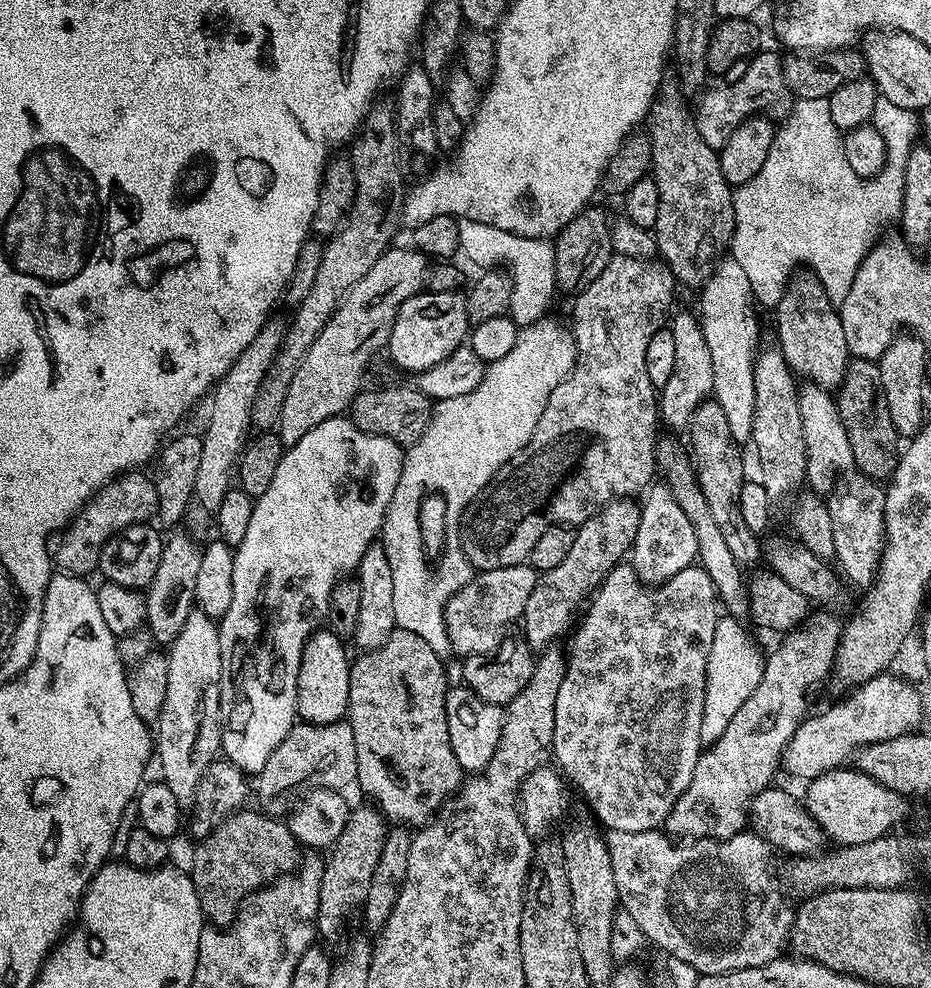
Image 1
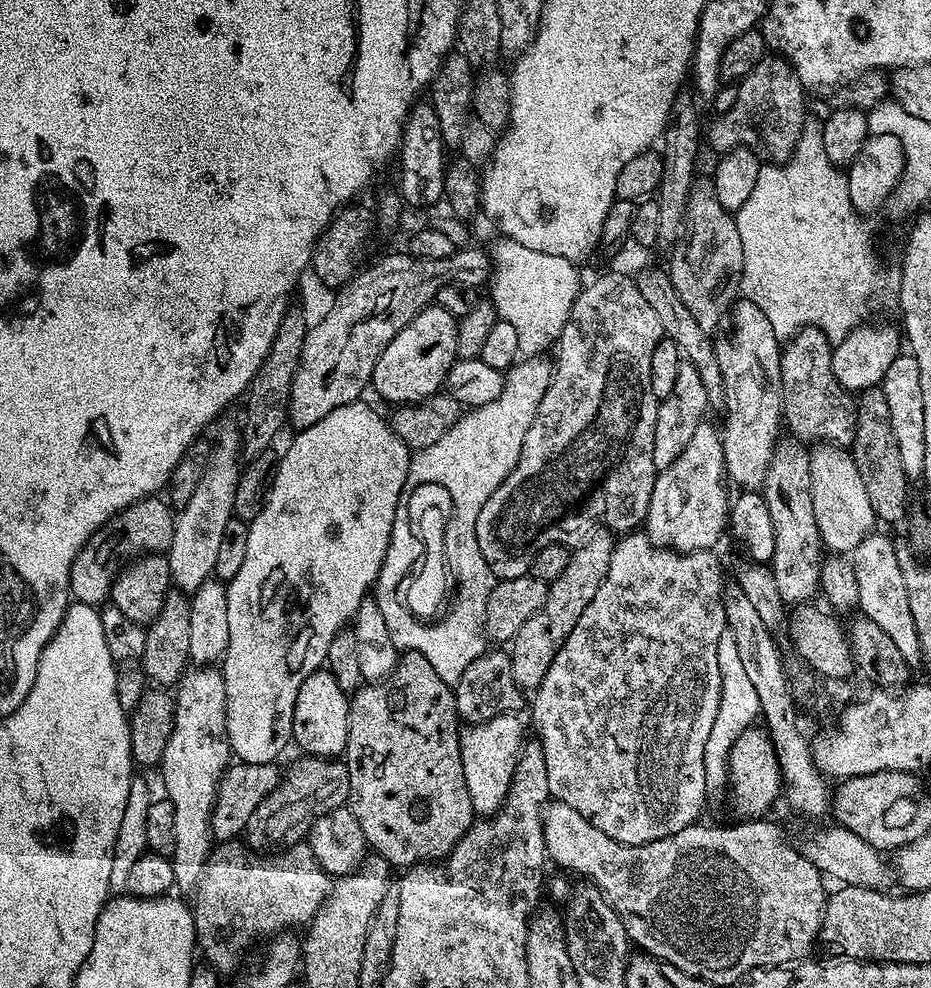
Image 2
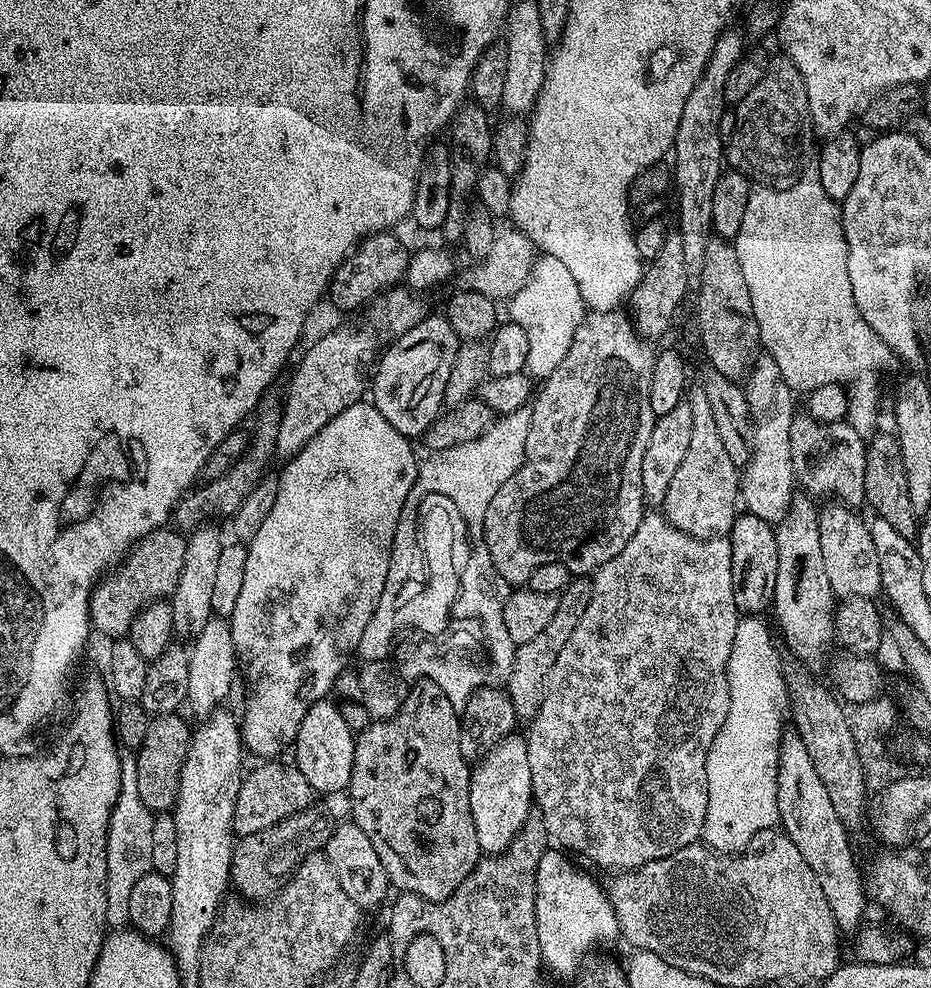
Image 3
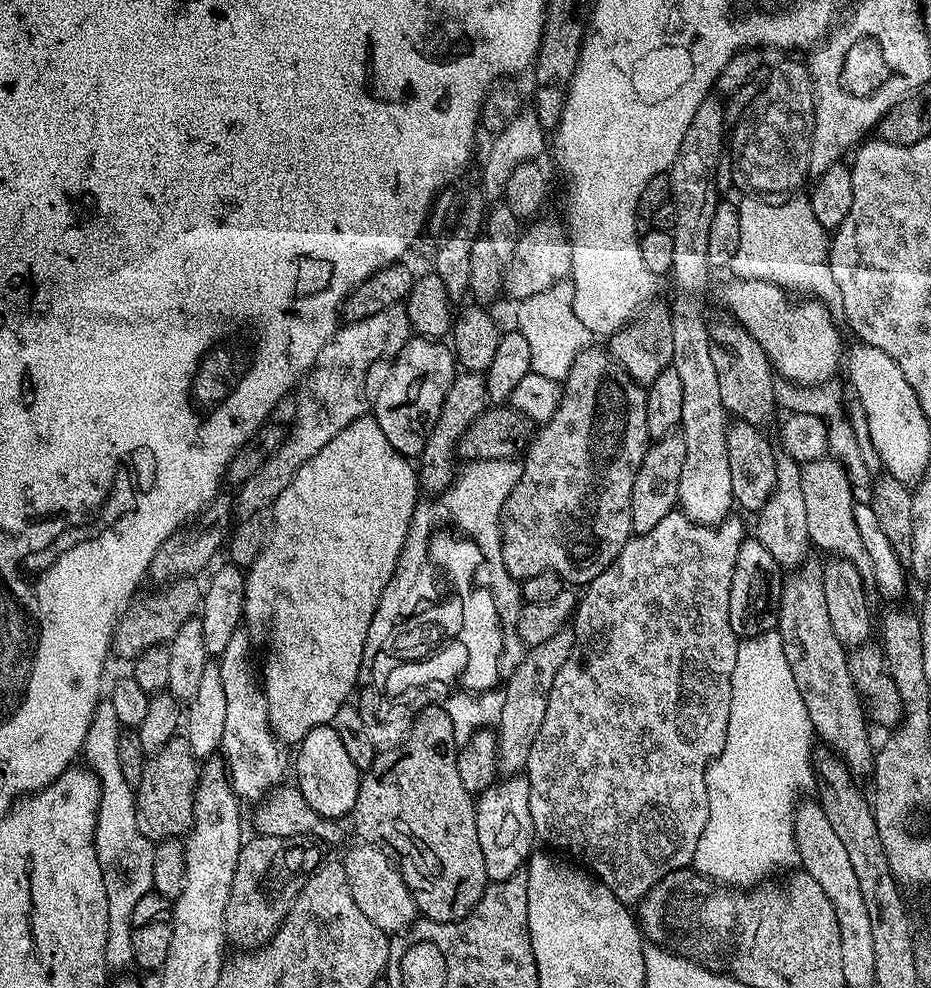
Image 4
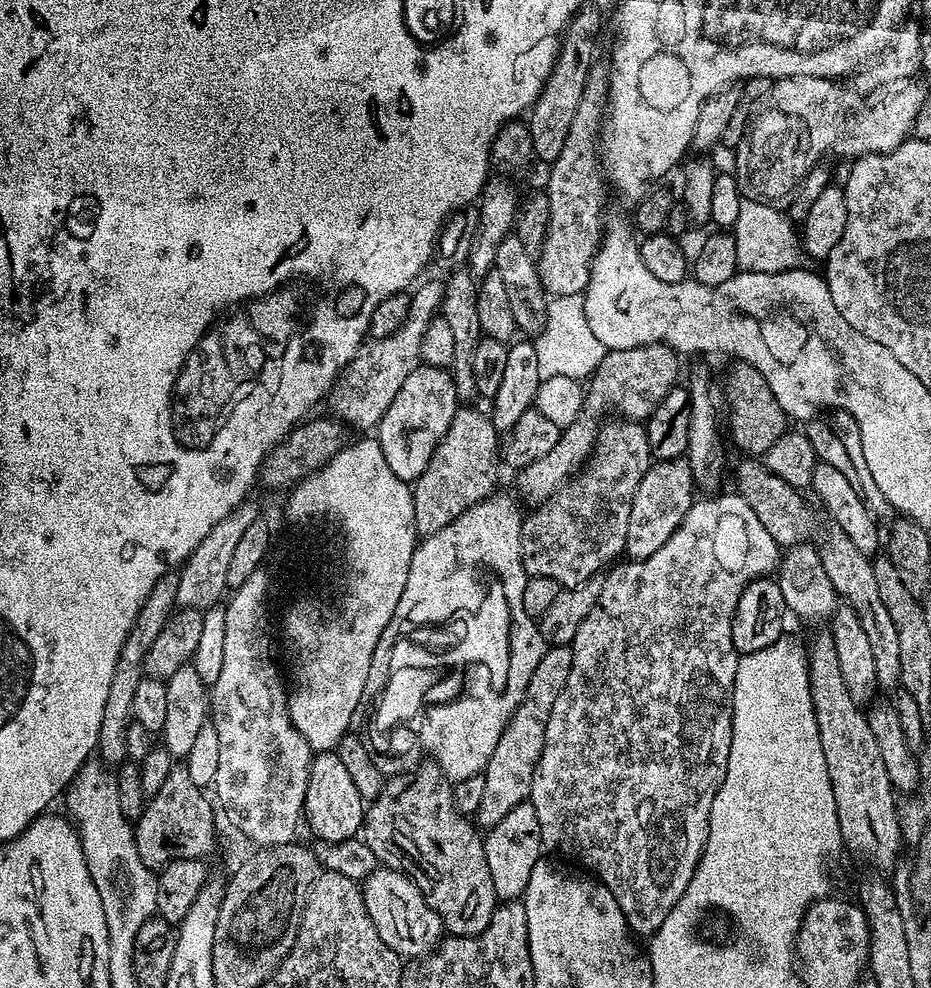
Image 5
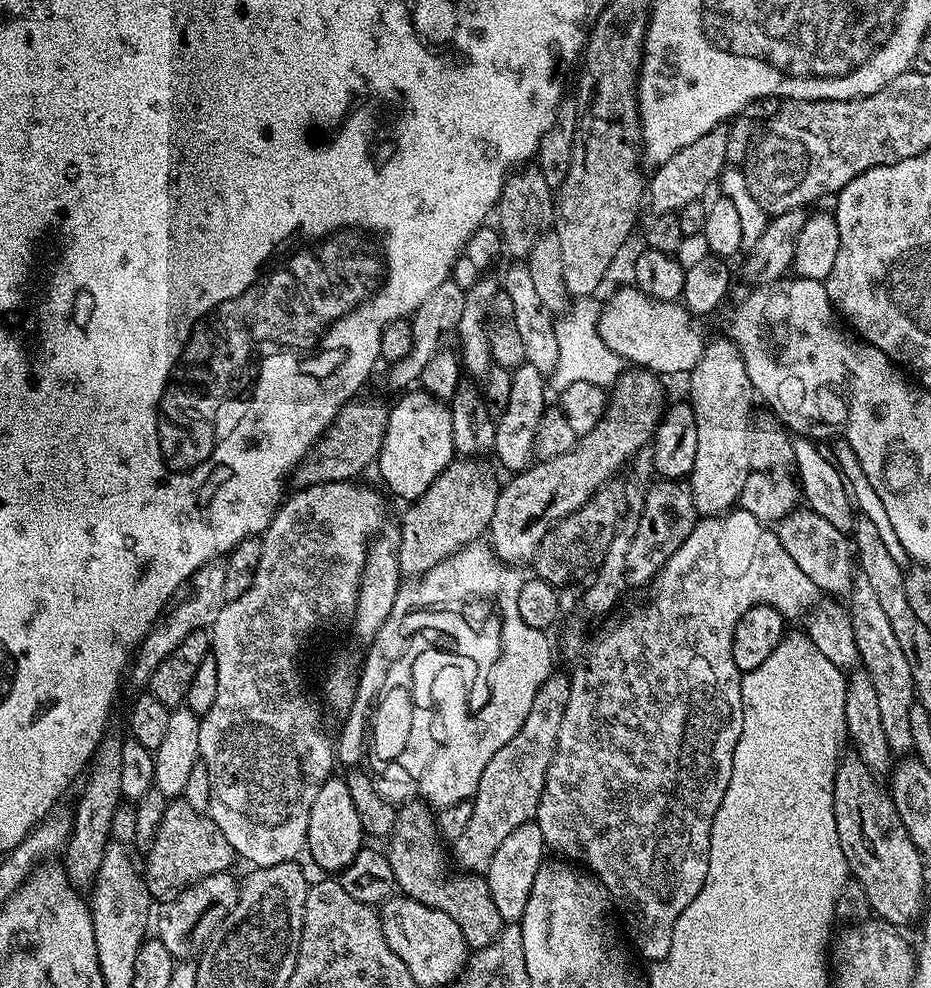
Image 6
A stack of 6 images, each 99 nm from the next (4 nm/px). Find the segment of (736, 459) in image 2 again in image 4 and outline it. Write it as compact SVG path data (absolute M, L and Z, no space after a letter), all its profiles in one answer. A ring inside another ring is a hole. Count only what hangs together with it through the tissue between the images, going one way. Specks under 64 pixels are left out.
M781 455L776 461L776 485L770 498L758 513L760 521L756 524L754 536L762 546L769 550L781 569L795 570L805 563L804 556L810 549L808 531L806 530L806 502L802 498L801 465L789 456Z

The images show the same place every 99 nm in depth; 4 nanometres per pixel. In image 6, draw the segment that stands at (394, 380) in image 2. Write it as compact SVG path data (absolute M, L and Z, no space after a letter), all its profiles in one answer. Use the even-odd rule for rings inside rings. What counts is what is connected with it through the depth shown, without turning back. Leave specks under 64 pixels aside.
M408 390L388 414L388 429L378 457L378 469L384 484L404 502L417 500L446 470L454 459L452 409L445 401L437 400L429 392Z

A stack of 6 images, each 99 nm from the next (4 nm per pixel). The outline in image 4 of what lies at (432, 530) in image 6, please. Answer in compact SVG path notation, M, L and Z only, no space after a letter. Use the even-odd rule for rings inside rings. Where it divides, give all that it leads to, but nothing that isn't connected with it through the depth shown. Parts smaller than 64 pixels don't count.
M461 371L450 382L450 390L446 390L446 398L442 402L442 414L438 414L438 422L434 422L434 430L430 430L426 446L418 457L418 484L428 494L445 492L452 485L458 472L458 455L456 444L466 434L466 430L482 413L490 407L486 378L483 372Z

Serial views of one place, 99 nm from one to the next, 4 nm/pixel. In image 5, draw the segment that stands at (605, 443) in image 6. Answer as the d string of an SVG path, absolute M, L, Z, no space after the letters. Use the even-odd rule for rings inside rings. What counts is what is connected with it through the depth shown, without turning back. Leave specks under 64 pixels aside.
M664 344L605 351L602 362L587 381L584 405L578 418L569 428L561 431L558 443L554 445L554 450L550 450L550 454L546 454L546 458L530 462L530 466L515 473L515 495L523 503L525 500L528 506L539 506L560 491L587 464L588 457L592 455L592 446L596 442L596 433L600 431L602 421L609 414L619 414L626 420L647 421L648 416L654 414L658 402L662 402L662 398L666 398L666 394L677 387L679 380L676 379L679 376L681 379L682 376L680 360L678 353Z

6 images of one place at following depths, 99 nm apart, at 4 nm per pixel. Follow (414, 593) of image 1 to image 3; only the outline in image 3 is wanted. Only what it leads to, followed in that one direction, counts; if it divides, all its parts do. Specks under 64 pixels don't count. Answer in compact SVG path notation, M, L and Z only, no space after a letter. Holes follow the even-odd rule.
M527 407L505 412L493 419L492 425L477 440L433 452L425 464L423 461L417 467L416 481L414 486L410 486L410 494L406 494L406 502L398 518L386 586L382 586L382 598L378 598L370 626L366 626L366 634L362 634L358 649L361 661L375 661L383 652L392 653L402 642L398 636L394 636L392 610L398 604L398 596L406 592L408 578L430 576L428 570L434 570L436 562L442 570L444 544L476 544L475 559L468 562L463 575L464 585L467 593L474 592L480 597L478 610L485 615L490 628L489 637L493 640L497 672L511 672L516 644L511 640L503 619L504 601L510 595L510 585L504 581L502 574L498 574L498 570L494 570L494 562L490 562L490 550L486 550L484 541L484 519L490 498L494 498L494 494L500 492L502 482L506 482L506 478L510 478L522 466L526 454L526 434L533 428L532 413Z

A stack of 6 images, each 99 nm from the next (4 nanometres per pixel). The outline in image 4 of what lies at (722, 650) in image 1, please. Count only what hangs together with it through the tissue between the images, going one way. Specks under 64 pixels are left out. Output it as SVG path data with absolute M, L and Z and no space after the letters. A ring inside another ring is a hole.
M773 630L758 634L757 637L741 639L736 645L736 657L734 658L734 674L732 675L732 693L730 694L730 722L726 730L726 746L722 746L722 754L717 756L708 765L706 774L706 798L710 802L710 814L706 822L706 830L702 830L702 838L698 838L698 846L694 850L694 858L691 867L702 876L716 881L717 884L731 886L736 890L752 890L765 883L775 874L779 868L792 870L797 867L800 855L796 849L794 836L794 814L796 806L801 799L800 791L803 788L813 787L814 773L812 762L814 759L814 733L812 723L806 714L806 706L802 702L802 694L798 694L798 685L794 683L794 674L790 674L790 662L786 662L786 650L782 650L782 638L779 631Z

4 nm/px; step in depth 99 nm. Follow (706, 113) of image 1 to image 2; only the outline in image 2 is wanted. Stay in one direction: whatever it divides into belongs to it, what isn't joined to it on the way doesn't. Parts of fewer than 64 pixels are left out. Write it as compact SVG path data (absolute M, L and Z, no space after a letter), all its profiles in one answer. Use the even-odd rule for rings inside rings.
M765 54L762 62L750 70L748 77L739 81L736 90L736 101L729 106L728 113L718 117L709 128L707 125L707 145L709 142L716 154L735 148L751 148L761 157L773 156L776 162L789 160L794 154L806 119L806 89L792 65L779 54Z

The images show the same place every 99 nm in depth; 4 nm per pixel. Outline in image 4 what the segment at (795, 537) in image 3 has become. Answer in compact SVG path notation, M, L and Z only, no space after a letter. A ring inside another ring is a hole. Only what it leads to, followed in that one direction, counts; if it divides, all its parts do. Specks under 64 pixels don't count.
M805 562L783 581L778 631L782 650L786 650L786 662L790 662L790 674L794 674L798 694L802 694L813 733L824 739L821 741L843 760L853 776L867 777L874 768L874 749L868 737L870 721L865 701L851 678L849 653L830 624L820 564Z

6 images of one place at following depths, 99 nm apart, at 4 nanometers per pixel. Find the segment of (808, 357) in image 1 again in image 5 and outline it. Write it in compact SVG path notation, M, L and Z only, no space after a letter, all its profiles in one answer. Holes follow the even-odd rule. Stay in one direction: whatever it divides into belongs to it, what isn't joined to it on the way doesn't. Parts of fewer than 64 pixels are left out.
M832 530L825 538L824 545L819 545L818 551L822 566L826 566L826 578L830 578L843 603L854 610L862 624L863 633L870 642L877 685L881 689L899 689L902 661L898 658L898 630L894 630L894 622L890 622L890 610L886 610L886 605L878 594L878 582L874 579L869 553L858 550L858 546L854 546L854 542L850 542L850 538L846 538L846 534L839 530Z

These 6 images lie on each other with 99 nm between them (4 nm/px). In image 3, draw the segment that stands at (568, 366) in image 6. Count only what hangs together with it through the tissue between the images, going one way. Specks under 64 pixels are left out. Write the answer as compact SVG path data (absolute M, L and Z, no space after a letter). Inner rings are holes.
M541 255L532 269L532 277L526 286L522 286L522 290L518 290L518 294L512 296L507 308L510 320L522 326L526 342L530 342L530 350L526 353L528 375L543 378L554 374L562 358L573 351L572 340L577 339L576 331L586 315L586 305L578 290L578 282L574 282L569 268L563 262L558 262L558 258Z

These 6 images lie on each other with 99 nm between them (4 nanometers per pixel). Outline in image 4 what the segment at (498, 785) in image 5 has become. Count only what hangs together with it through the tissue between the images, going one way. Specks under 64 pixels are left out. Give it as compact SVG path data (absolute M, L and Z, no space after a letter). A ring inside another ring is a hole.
M566 626L554 634L554 638L546 638L546 642L538 642L531 645L525 651L522 662L509 677L508 685L504 687L504 701L502 702L502 714L498 721L496 741L498 742L498 758L496 759L497 769L504 774L520 774L527 769L530 749L534 747L534 738L538 738L538 730L542 730L542 718L546 718L546 702L550 698L550 686L554 686L554 678L558 670L566 663L566 658L574 650L574 638L571 627Z

